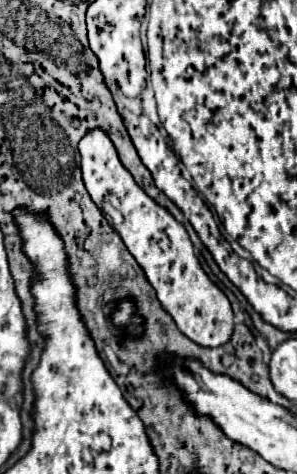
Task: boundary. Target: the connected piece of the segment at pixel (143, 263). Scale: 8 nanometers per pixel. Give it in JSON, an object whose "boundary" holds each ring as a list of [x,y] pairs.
{"boundary":[[[95,130],[83,136],[79,142],[79,154],[83,182],[89,196],[98,207],[101,207],[102,201],[111,202],[123,214],[123,224],[117,232],[137,264],[143,268],[163,310],[171,314],[177,328],[195,344],[205,348],[225,346],[233,336],[233,310],[227,296],[203,272],[197,256],[193,254],[187,230],[169,214],[167,208],[159,206],[135,184],[133,176],[119,162],[107,134]]]}

